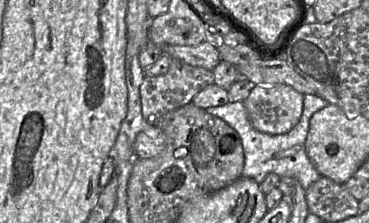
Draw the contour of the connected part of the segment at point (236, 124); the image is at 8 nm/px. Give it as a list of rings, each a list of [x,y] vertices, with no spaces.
[[[317,94],[304,95],[303,112],[300,121],[288,133],[279,135],[266,134],[256,130],[248,118],[244,101],[228,102],[226,105],[209,107],[205,110],[207,113],[225,121],[239,134],[245,156],[242,177],[253,179],[260,184],[268,174],[274,173],[281,178],[297,180],[306,191],[321,178],[306,152],[305,144],[309,131],[309,122],[315,112],[323,109],[328,104],[328,101]]]

